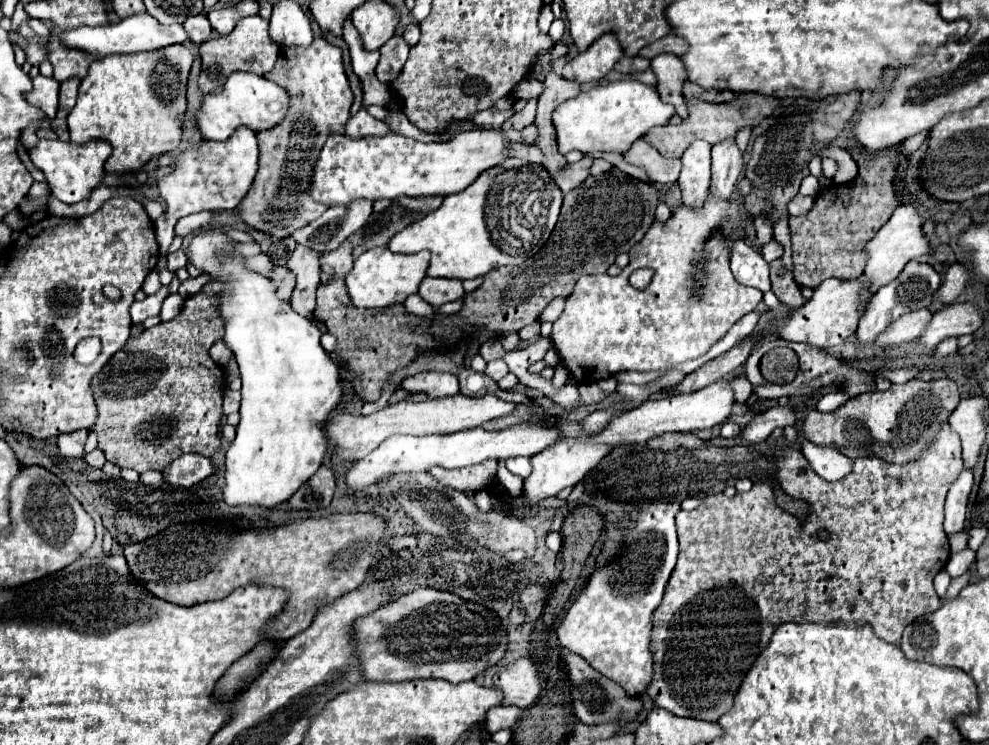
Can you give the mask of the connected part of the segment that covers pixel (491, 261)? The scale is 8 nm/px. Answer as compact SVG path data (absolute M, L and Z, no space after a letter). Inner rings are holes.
M512 157L492 169L486 169L484 173L480 173L478 179L472 185L468 185L464 191L444 197L444 203L436 211L428 213L426 217L408 225L404 231L396 233L390 239L388 249L392 253L418 253L420 249L428 249L431 258L427 276L476 279L502 265L522 265L526 259L536 255L540 251L540 247L548 241L548 237L556 225L560 205L562 205L562 193L560 193L558 185L554 183L554 179L548 175L548 171L538 163L528 163L528 161ZM496 177L502 177L502 213L498 213L498 211L494 213L494 209L490 213L490 209L488 209L490 199L492 199L492 197L488 197L488 191L492 187L496 187L494 185Z

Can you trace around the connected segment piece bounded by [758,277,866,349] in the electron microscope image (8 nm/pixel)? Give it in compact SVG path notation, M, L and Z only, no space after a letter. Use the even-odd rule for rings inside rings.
M862 277L854 281L838 281L838 279L826 279L818 289L814 289L812 299L804 303L802 307L786 313L778 313L774 319L764 321L758 329L776 333L780 339L806 343L814 349L826 349L844 343L858 327L858 319L862 317L866 305L858 301L858 291L862 289Z

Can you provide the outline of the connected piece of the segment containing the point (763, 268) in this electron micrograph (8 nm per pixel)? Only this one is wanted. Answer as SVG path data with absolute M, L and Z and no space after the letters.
M736 241L732 245L732 257L730 257L732 273L742 285L756 287L760 291L770 289L770 277L768 277L768 263L760 255L760 251L752 249L752 245L746 245L744 241Z

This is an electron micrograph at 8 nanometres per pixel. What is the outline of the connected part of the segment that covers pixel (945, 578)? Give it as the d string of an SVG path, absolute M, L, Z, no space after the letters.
M942 569L942 571L936 575L936 579L934 579L934 587L936 587L938 597L944 597L944 595L946 595L948 585L950 585L950 575L948 575L948 573Z

